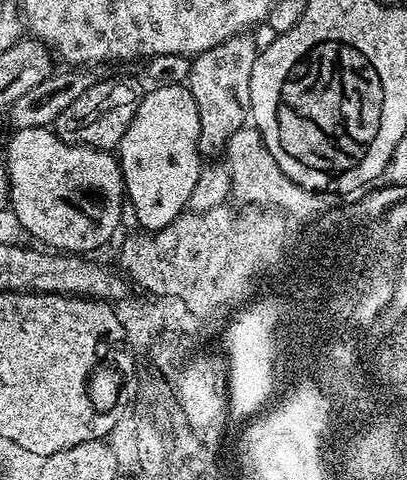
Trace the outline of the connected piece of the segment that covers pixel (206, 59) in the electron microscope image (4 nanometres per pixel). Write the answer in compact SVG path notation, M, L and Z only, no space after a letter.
M251 33L234 35L221 41L221 45L213 45L213 49L205 49L205 53L191 59L185 86L193 93L193 101L197 101L200 156L222 156L229 137L233 137L237 129L248 126L251 118L249 80L253 78L253 65L259 61L261 50L253 36Z

